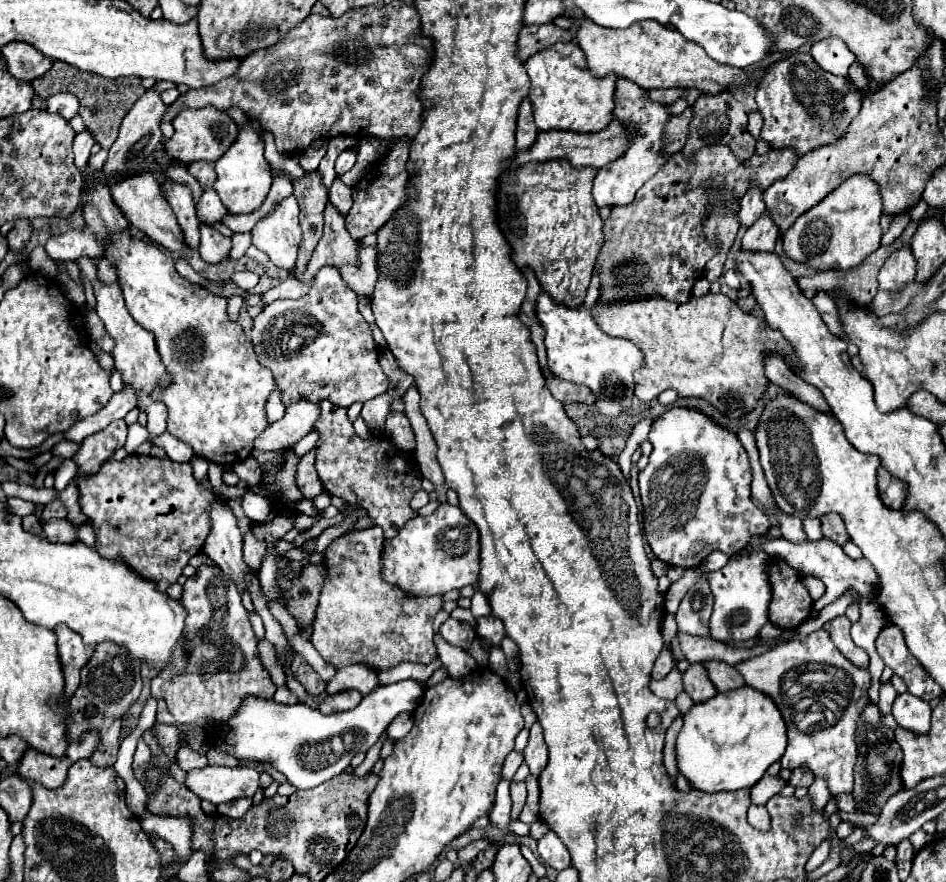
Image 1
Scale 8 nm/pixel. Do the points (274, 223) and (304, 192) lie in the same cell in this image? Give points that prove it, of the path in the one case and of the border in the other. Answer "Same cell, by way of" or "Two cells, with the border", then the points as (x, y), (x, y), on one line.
Two cells, with the border (291, 274), (299, 266), (299, 253), (302, 244), (302, 230), (299, 224), (300, 208), (298, 207), (297, 199), (292, 195)

